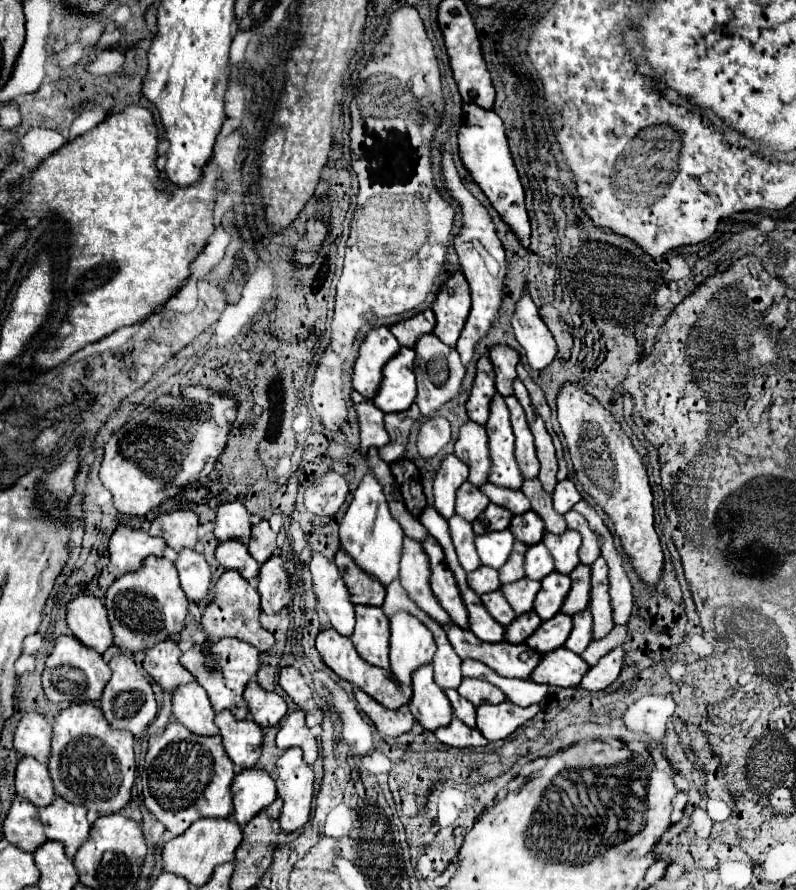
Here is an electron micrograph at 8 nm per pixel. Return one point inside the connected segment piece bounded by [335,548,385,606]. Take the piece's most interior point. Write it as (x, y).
(364, 589)

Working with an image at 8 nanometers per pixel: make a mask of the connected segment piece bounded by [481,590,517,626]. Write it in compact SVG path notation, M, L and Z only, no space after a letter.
M495 590L495 592L489 592L489 594L483 594L481 600L483 600L485 608L489 610L489 614L491 614L495 620L499 620L499 624L509 626L511 620L517 618L515 610L507 604L507 600L505 600L505 596L503 596L501 590Z

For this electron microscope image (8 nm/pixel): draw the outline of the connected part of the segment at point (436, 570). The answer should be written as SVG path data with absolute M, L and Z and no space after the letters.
M427 538L423 542L423 548L431 562L431 588L439 600L439 604L445 608L445 612L453 618L453 622L459 628L469 628L467 624L467 610L463 604L463 598L459 596L459 586L455 584L453 572L445 564L443 550L439 548L439 542L435 538Z

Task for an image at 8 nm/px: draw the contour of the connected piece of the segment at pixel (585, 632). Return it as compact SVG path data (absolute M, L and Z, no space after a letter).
M583 610L583 612L577 612L573 616L573 630L565 642L565 648L581 654L589 642L591 642L591 610Z

